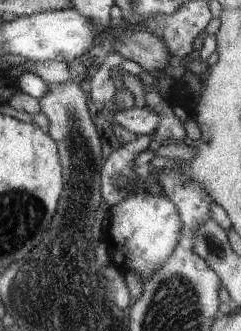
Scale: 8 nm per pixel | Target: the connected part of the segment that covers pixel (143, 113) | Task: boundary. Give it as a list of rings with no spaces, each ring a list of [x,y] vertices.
[[[148,105],[142,108],[134,106],[131,109],[116,109],[112,118],[112,125],[122,126],[122,128],[135,132],[137,135],[153,135],[160,121],[158,113]]]

